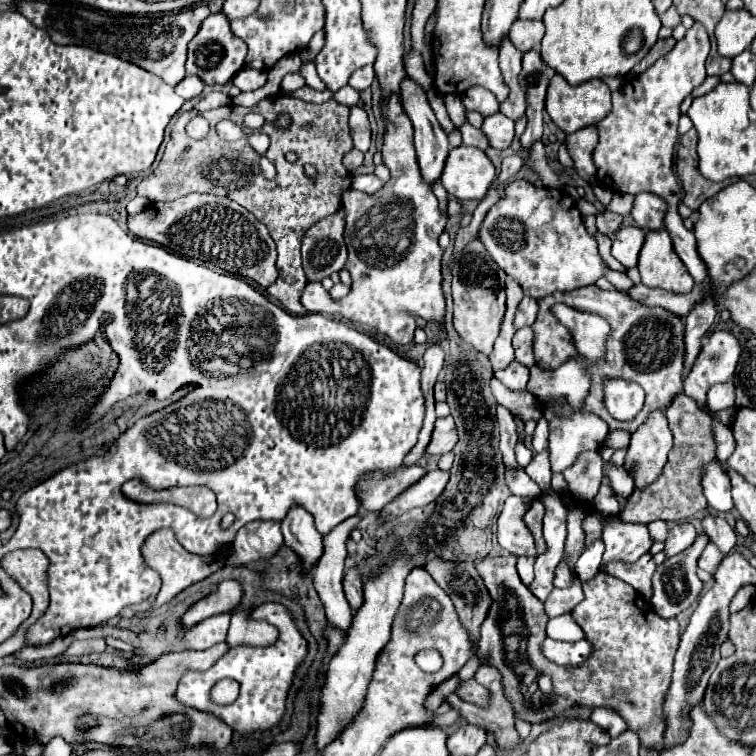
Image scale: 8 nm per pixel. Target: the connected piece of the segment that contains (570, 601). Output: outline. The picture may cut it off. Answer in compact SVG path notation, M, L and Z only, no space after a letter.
M576 580L574 586L570 588L554 588L544 603L544 610L549 618L570 613L576 606L576 602L580 602L582 596L584 594L580 590L580 580Z

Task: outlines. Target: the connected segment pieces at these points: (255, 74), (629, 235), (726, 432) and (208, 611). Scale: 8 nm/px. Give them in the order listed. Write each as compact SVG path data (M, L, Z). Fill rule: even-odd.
M244 66L236 76L234 76L234 84L246 92L246 90L256 90L260 86L264 86L266 82L266 72L260 72L260 70L252 70L248 66Z
M624 226L616 232L612 242L612 256L626 268L638 264L638 252L644 244L644 230L636 226Z
M714 420L714 436L716 436L716 442L718 442L718 448L716 448L716 458L726 462L730 458L730 454L734 452L736 448L736 440L734 440L734 434L730 428L722 426L720 422Z
M234 579L222 580L218 584L218 590L206 598L202 598L200 602L196 602L182 618L184 626L186 628L192 628L196 626L198 622L214 616L214 614L222 614L222 612L228 612L232 608L238 606L242 598L242 586L240 582L236 582Z

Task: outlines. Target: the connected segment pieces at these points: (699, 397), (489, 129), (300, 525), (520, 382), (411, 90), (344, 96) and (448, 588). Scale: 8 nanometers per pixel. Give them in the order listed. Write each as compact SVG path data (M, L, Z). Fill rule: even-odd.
M718 330L704 340L696 366L690 370L688 378L684 378L684 392L694 398L700 408L706 404L710 386L732 380L742 346L738 336L728 330Z
M500 112L484 116L484 122L482 122L480 130L488 138L488 144L496 150L508 148L512 138L514 138L514 122Z
M294 506L282 522L284 544L292 548L302 560L304 572L312 570L322 556L322 536L314 528L314 518L302 508Z
M512 360L506 368L496 370L494 376L512 390L524 390L524 386L528 382L528 368L524 364L520 364L518 360Z
M404 78L400 82L400 94L402 94L402 104L404 104L404 110L408 114L408 118L412 120L414 124L414 144L416 144L416 154L418 154L418 164L420 164L420 170L422 170L422 176L428 184L436 182L444 170L444 162L446 162L446 156L450 152L450 146L448 146L448 136L446 132L440 128L430 104L428 104L428 98L426 98L426 92L424 88L412 80L412 78Z
M344 86L334 94L334 100L338 100L340 104L346 104L346 106L358 104L358 98L360 98L360 92L354 90L352 86Z
M436 556L424 568L430 572L430 576L436 580L436 584L440 584L442 590L452 598L460 620L464 622L464 626L472 634L472 642L474 642L474 648L476 648L478 646L478 638L480 638L478 630L480 630L480 624L484 620L484 614L488 612L490 598L488 598L488 590L484 590L484 582L478 576L474 564L472 562L450 562L450 560L442 560L442 558Z

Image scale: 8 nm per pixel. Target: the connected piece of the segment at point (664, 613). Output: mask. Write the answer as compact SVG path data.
M700 534L696 538L696 542L688 550L684 550L684 554L666 558L664 564L660 564L658 570L654 572L654 578L652 578L652 598L650 598L650 602L652 602L652 608L656 610L658 616L662 616L662 618L676 618L702 592L702 582L696 576L696 562L698 562L698 558L700 558L706 542L708 542L708 536L706 534Z

